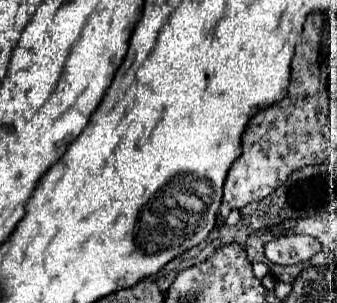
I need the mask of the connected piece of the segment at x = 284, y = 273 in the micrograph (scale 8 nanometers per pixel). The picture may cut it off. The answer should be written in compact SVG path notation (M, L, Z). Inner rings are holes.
M269 264L269 272L277 278L277 280L281 280L281 282L293 282L293 278L299 274L303 270L303 266L273 266L273 264Z

